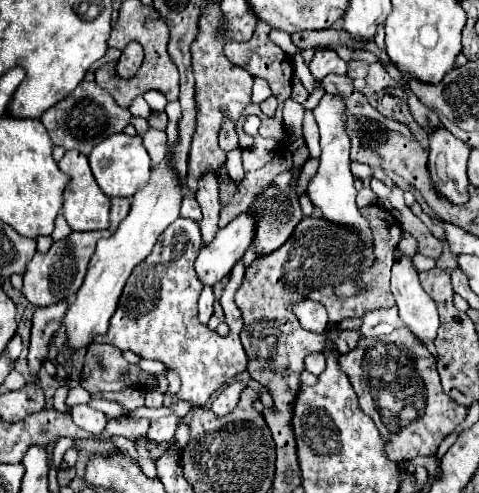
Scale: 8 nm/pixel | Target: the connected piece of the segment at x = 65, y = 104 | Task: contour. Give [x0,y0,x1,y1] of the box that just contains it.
[40,47,130,155]

